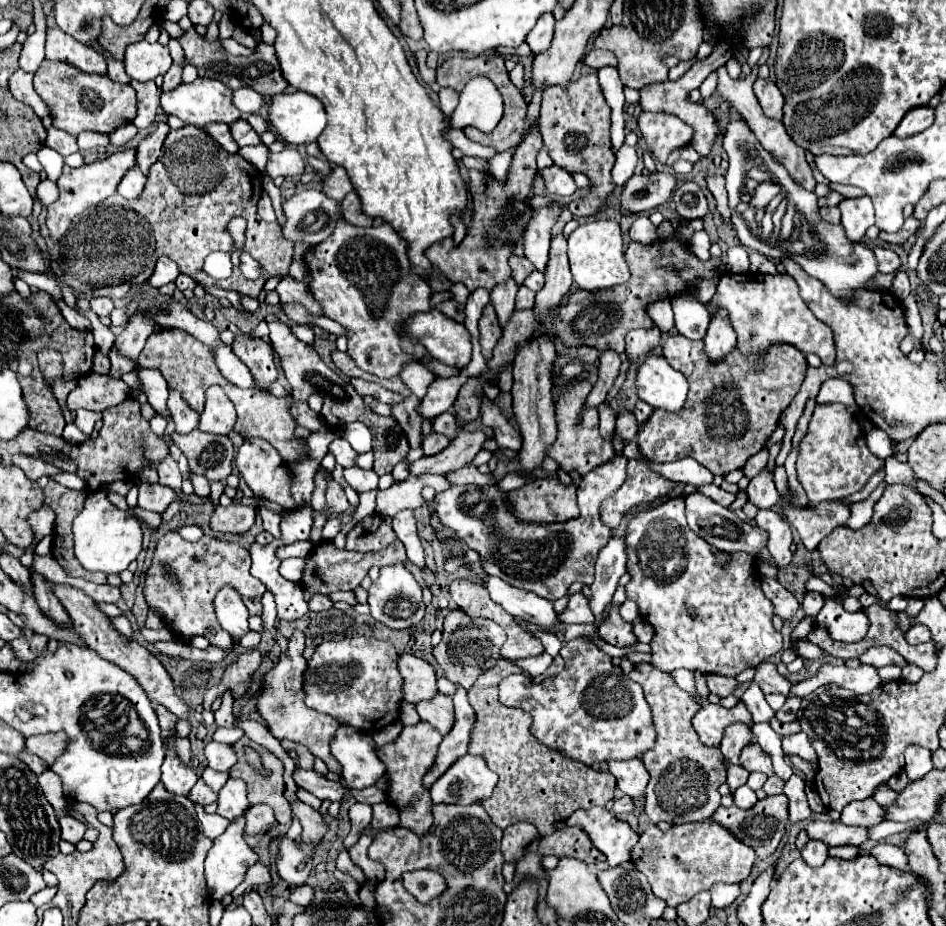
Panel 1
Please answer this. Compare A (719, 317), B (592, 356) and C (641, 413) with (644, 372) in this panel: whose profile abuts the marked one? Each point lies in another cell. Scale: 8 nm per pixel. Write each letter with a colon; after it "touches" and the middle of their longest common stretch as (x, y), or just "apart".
A: apart
B: apart
C: touches (647, 403)

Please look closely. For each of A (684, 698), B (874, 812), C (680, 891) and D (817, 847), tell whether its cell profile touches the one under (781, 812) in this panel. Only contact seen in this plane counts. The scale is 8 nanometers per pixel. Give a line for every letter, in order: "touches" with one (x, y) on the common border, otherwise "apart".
A: touches (714, 811)
B: apart
C: touches (735, 837)
D: apart

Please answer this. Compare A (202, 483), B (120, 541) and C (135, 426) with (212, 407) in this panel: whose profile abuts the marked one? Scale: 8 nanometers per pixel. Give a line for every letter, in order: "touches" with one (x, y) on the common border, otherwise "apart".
A: apart
B: apart
C: apart

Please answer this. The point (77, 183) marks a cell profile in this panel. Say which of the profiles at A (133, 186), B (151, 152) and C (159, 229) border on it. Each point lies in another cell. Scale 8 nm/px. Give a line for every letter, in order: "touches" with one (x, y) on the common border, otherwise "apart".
A: touches (121, 178)
B: touches (134, 157)
C: touches (83, 212)

